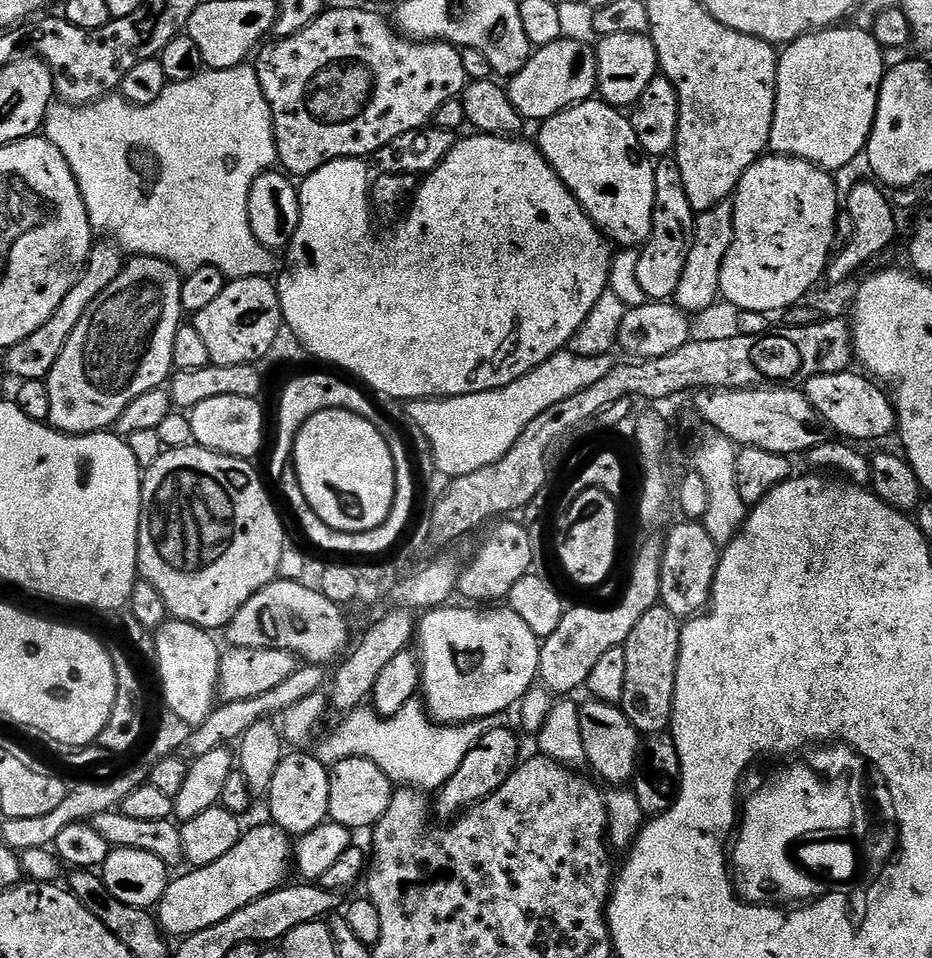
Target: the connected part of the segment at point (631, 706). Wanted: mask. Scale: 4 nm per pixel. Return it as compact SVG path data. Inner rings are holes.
M658 602L650 610L646 610L642 618L638 618L638 626L630 630L630 638L626 638L622 646L626 654L626 690L618 706L626 714L628 721L636 727L637 732L644 736L669 731L680 653L681 627L681 621Z

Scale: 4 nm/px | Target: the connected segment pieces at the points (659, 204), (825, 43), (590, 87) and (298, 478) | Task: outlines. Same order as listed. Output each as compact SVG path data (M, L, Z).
M661 159L654 167L654 210L650 234L639 249L637 266L638 283L649 301L668 302L675 297L682 270L686 270L693 223L690 198L686 198L686 186L682 186L682 170L678 170L675 159Z
M833 26L831 28L821 28L819 32L806 32L803 36L792 41L779 53L776 62L776 105L774 106L774 122L770 130L768 139L768 148L773 153L781 156L797 156L799 160L805 160L811 164L817 164L825 170L837 170L844 168L847 164L852 164L856 159L861 159L862 153L867 149L868 139L874 126L876 117L876 107L880 97L880 87L884 81L884 53L885 49L881 48L878 41L872 37L871 31L860 28L844 28L848 26Z
M561 38L536 48L517 76L507 81L508 97L525 121L543 122L564 108L593 99L596 87L596 54L580 40Z
M322 410L322 414L314 414L314 418L306 421L296 435L290 460L294 468L296 464L294 480L304 495L303 503L318 514L326 526L339 532L369 532L386 522L396 493L394 458L390 458L386 438L382 438L382 434L378 434L378 430L366 422L366 418L346 410Z

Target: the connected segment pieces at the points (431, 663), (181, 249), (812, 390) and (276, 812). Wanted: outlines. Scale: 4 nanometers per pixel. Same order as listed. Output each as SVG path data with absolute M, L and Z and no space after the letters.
M445 606L443 608L434 608L425 611L418 620L418 644L420 640L418 655L420 658L422 703L428 715L438 724L471 724L473 720L485 720L488 716L499 716L507 713L507 708L515 709L520 701L524 699L524 695L526 695L527 692L537 683L540 675L541 637L536 636L534 630L530 630L530 626L526 626L526 622L522 622L522 618L518 618L518 614L514 614L511 608L507 606L464 606L468 608L452 607L453 606Z
M245 62L234 66L233 68L221 68L219 70L205 70L197 74L194 78L190 78L186 82L178 82L173 84L169 82L167 86L162 90L162 94L158 94L158 98L154 98L154 102L149 104L131 104L128 100L125 100L123 96L119 94L109 94L102 100L95 100L93 104L81 104L79 106L73 106L63 102L57 103L55 106L49 108L48 117L44 120L44 126L42 129L43 135L54 146L58 148L66 158L66 162L70 166L70 170L74 174L74 178L78 182L78 186L82 190L82 198L86 202L86 214L90 218L90 226L93 233L100 234L105 232L105 237L111 238L125 253L132 256L153 256L159 260L165 260L167 264L173 264L176 268L180 269L181 273L187 274L195 270L195 268L201 268L202 266L214 266L218 270L222 270L222 274L233 280L241 280L247 276L267 276L269 278L275 277L278 272L278 264L276 268L276 256L277 253L271 248L262 246L262 242L258 242L258 238L254 238L254 230L250 230L250 222L248 221L248 195L250 194L250 186L254 182L254 178L258 178L263 172L269 171L277 163L276 158L276 139L274 138L274 130L272 129L272 115L270 114L270 106L266 102L266 94L262 94L262 86L258 82L258 74L255 67L251 63Z
M856 370L839 372L838 374L818 374L810 378L802 386L804 397L818 410L818 414L826 421L829 429L836 432L837 437L856 440L880 440L897 431L896 409L893 401L867 375Z
M292 750L280 759L278 770L274 770L274 782L266 793L271 823L288 833L289 837L299 838L314 830L329 819L330 772L314 754L308 756L304 750Z

